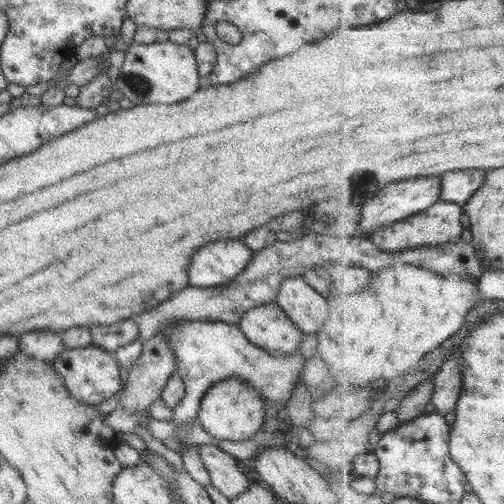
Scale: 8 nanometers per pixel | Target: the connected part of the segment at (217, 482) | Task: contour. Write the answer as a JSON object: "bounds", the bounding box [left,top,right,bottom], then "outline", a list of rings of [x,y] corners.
{"bounds":[196,445,250,501],"outline":[[[196,445],[199,458],[207,470],[211,484],[223,496],[231,501],[241,495],[250,483],[237,467],[237,459],[223,452],[217,445]]]}

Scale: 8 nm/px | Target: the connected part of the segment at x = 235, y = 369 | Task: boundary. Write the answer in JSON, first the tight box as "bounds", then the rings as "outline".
{"bounds":[153,320,306,426],"outline":[[[183,320],[161,326],[159,332],[153,335],[163,335],[173,353],[175,353],[176,372],[183,381],[184,393],[179,403],[173,407],[171,422],[175,426],[191,424],[197,419],[197,412],[201,398],[211,386],[225,380],[225,378],[239,378],[251,384],[265,404],[280,404],[281,407],[291,398],[293,382],[297,382],[306,360],[306,350],[290,355],[267,353],[267,351],[252,345],[240,331],[236,324],[223,321]]]}

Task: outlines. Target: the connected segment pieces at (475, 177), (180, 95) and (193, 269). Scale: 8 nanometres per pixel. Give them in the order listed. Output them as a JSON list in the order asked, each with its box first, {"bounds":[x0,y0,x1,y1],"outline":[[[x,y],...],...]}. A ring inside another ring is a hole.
[{"bounds":[442,170,485,206],"outline":[[[455,170],[447,172],[443,178],[442,200],[465,206],[475,193],[485,185],[485,170]]]},{"bounds":[113,41,202,105],"outline":[[[133,41],[124,53],[125,59],[119,68],[113,89],[121,91],[122,96],[133,105],[175,104],[202,87],[194,52],[186,44],[174,44],[170,41],[138,44]]]},{"bounds":[189,240,252,288],"outline":[[[239,240],[207,242],[189,260],[189,285],[200,288],[225,285],[245,268],[252,254]]]}]

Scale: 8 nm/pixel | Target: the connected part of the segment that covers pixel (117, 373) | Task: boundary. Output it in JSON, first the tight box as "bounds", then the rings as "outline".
{"bounds":[52,346,123,405],"outline":[[[97,346],[63,349],[53,360],[52,365],[63,379],[63,385],[71,397],[88,405],[98,405],[121,390],[123,370],[118,365],[115,353]]]}

